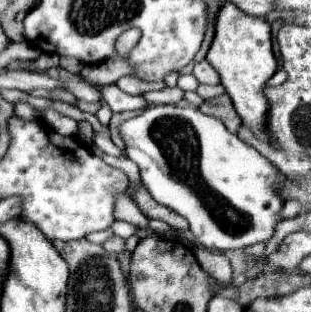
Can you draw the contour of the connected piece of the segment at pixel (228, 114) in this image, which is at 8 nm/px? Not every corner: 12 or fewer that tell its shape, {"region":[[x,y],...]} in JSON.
{"region":[[227,93],[207,99],[199,109],[237,133],[241,117]]}

